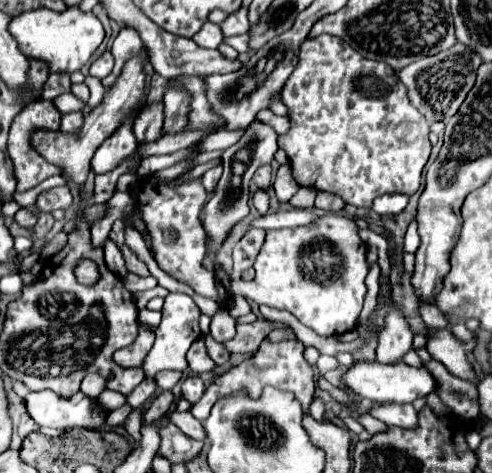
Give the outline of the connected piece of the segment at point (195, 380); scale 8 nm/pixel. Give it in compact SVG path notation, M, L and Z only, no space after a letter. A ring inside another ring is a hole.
M188 377L186 381L182 381L182 395L190 403L196 403L202 397L202 393L204 393L204 383L200 377Z

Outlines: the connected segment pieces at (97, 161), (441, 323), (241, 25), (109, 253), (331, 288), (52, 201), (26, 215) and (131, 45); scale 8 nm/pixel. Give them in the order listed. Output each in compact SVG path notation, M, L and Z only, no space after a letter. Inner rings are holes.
M126 123L122 131L116 131L110 139L106 139L106 143L98 147L98 151L92 157L92 171L96 175L114 171L124 159L128 159L136 151L136 147L138 143L132 133L132 123Z
M419 301L419 313L420 317L424 319L424 323L430 327L446 327L448 325L446 319L442 319L442 313L438 313L435 304Z
M240 7L232 15L228 15L228 19L220 27L222 27L224 37L232 37L232 35L238 35L238 33L246 33L250 29L248 9L246 7Z
M107 239L104 245L104 258L106 265L112 272L121 278L124 278L128 274L120 249L110 239Z
M340 213L324 215L306 227L268 231L254 263L256 277L250 283L232 283L232 291L258 305L290 311L302 325L314 329L318 335L342 335L358 327L358 317L368 291L364 283L368 275L366 251L368 245L360 239L356 221ZM322 241L328 241L332 251L342 259L308 255L312 253L312 247Z
M66 185L64 187L52 187L52 189L42 191L38 195L34 207L38 211L44 211L44 213L52 213L56 209L68 211L72 207L72 193L70 193L70 189Z
M18 209L16 221L18 221L18 225L22 225L22 227L32 227L32 225L36 225L36 215L34 215L30 209Z
M122 25L120 33L114 39L112 49L110 49L114 59L116 59L116 65L114 65L114 71L106 79L102 79L104 87L108 87L108 83L114 83L114 79L118 77L118 71L122 71L122 65L126 63L126 59L130 59L130 55L136 55L140 51L140 47L142 47L142 41L140 41L138 31L132 29L132 27Z

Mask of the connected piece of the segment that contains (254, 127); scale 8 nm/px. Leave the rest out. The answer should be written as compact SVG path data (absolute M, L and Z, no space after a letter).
M254 119L246 127L246 131L238 139L238 143L234 143L230 149L226 149L222 153L224 173L222 173L216 189L214 189L214 195L206 201L204 211L202 211L202 221L204 221L204 229L208 231L212 251L216 251L220 247L220 243L226 239L226 233L232 229L232 225L248 215L248 211L250 211L248 201L250 201L250 195L252 195L250 193L252 175L260 165L270 163L274 159L276 151L278 151L278 133L270 125Z

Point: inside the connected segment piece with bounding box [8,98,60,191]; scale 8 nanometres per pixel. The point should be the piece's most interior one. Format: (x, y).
(29, 170)

